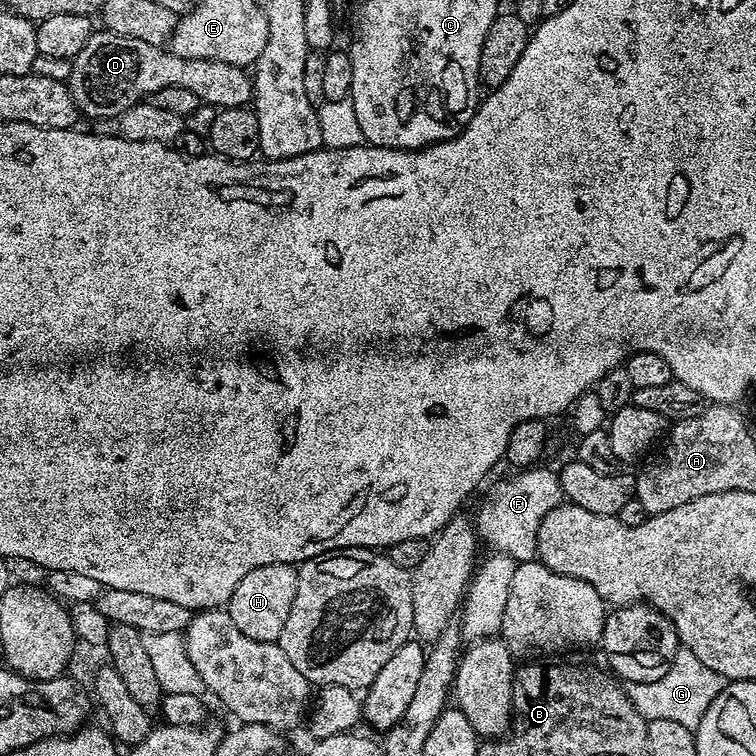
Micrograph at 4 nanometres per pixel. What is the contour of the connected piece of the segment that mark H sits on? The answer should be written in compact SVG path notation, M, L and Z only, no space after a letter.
M259 564L238 586L234 586L234 594L229 596L226 609L234 618L235 625L242 630L243 634L258 642L277 643L282 634L282 626L286 626L286 617L290 615L290 606L294 606L294 590L298 586L296 568L291 564Z

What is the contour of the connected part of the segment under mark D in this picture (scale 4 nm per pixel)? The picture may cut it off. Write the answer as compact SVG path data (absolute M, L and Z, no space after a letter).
M107 30L93 31L90 42L82 46L76 59L71 61L72 69L67 78L67 86L76 103L77 113L81 117L93 116L96 120L119 118L130 106L147 101L158 90L166 90L166 86L182 86L198 94L201 102L211 104L213 108L243 108L253 103L252 76L245 69L218 62L217 60L191 60L176 56L158 44L142 42L142 38L126 38L116 36Z

